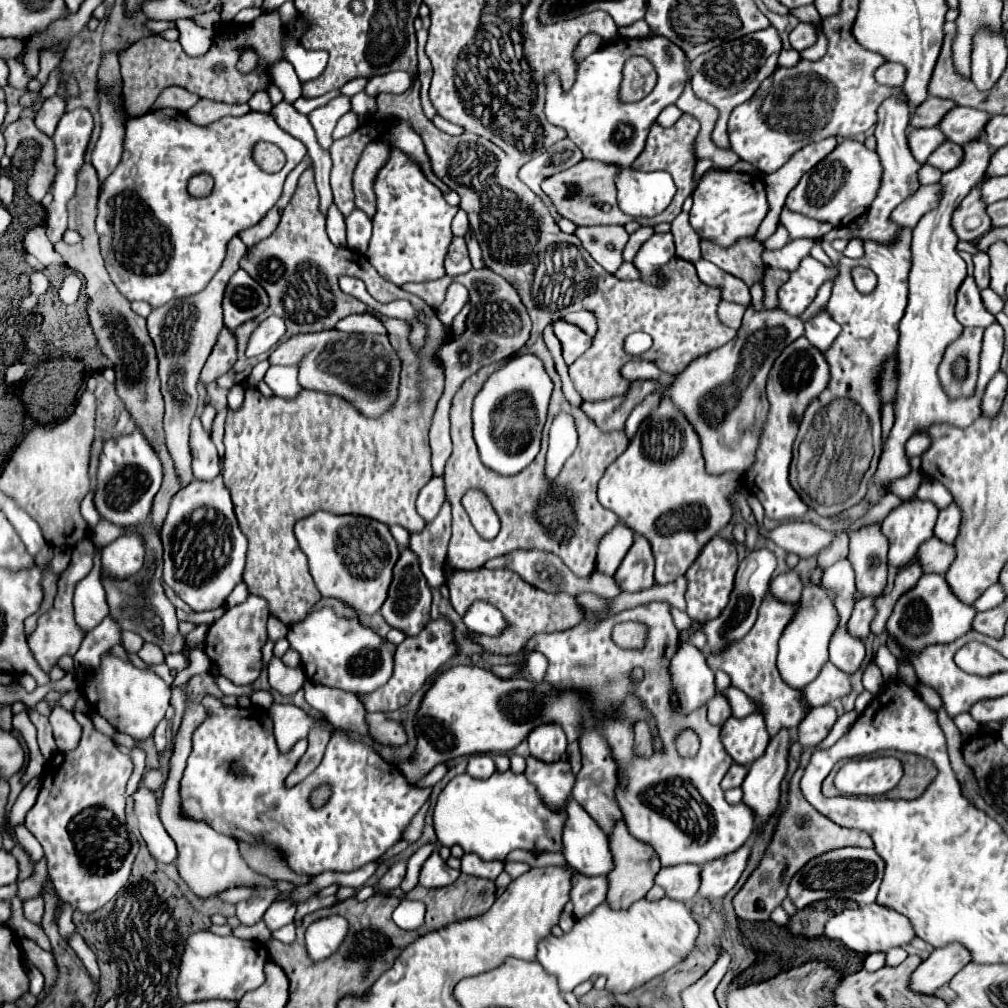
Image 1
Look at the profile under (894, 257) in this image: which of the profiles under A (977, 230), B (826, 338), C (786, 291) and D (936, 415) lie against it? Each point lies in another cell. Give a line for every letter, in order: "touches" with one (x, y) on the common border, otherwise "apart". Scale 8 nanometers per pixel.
A: apart
B: touches (837, 323)
C: touches (837, 272)
D: touches (908, 290)

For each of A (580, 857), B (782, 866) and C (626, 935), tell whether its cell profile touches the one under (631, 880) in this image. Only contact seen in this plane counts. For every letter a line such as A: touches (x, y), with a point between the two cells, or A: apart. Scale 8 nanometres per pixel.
A: touches (610, 854)
B: apart
C: touches (623, 908)

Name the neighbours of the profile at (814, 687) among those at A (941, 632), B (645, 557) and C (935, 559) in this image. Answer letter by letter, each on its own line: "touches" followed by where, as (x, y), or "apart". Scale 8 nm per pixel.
A: apart
B: apart
C: apart

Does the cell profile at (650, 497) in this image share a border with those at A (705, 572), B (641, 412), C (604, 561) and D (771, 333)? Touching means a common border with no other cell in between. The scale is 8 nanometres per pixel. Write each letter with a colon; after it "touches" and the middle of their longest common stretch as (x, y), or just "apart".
A: touches (699, 552)
B: touches (645, 418)
C: touches (627, 526)
D: touches (698, 441)

